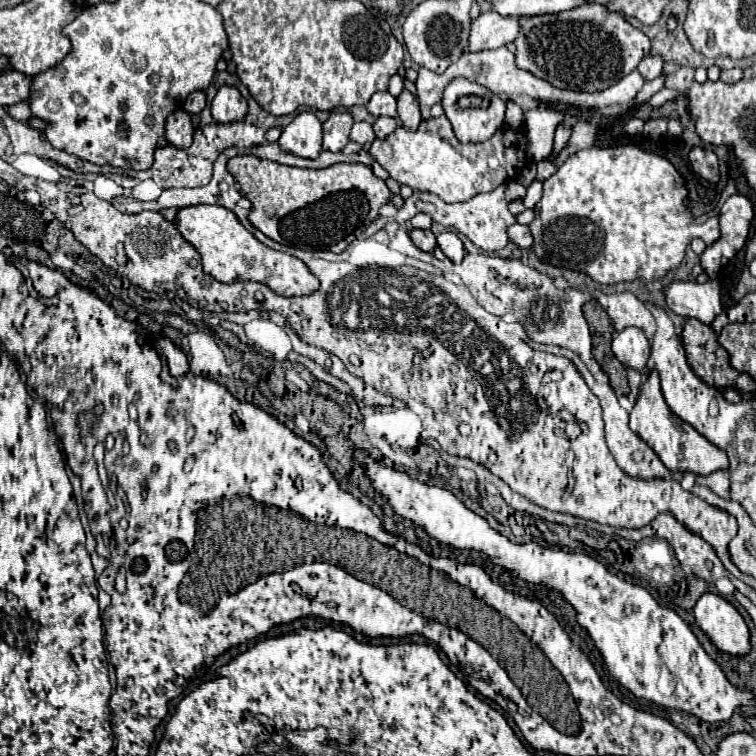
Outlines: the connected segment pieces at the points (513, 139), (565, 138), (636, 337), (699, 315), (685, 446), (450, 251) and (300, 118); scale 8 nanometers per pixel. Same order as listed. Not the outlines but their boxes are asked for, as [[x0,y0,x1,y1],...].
[[369,124,531,204],[549,124,573,160],[613,328,649,370],[663,280,721,324],[629,370,729,476],[437,232,465,264],[277,112,321,158]]

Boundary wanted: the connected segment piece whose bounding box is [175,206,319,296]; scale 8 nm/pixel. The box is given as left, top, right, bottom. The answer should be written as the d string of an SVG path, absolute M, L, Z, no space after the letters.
M187 206L177 210L175 220L181 236L197 248L201 254L203 272L211 274L219 282L235 282L235 280L253 280L267 284L273 292L281 296L303 296L319 288L319 280L309 272L309 268L297 260L295 256L277 252L255 240L251 232L247 232L237 216L221 206Z

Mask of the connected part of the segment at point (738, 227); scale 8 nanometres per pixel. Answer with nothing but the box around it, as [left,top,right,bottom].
[701,194,753,278]

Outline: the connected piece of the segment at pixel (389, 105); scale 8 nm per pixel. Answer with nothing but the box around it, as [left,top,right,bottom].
[365,92,397,118]

